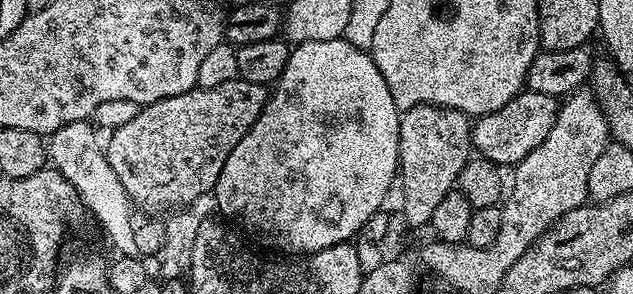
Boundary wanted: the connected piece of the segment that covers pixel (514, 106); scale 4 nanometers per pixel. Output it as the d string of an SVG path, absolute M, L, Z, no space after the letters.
M528 88L522 89L516 98L503 104L503 108L482 114L472 123L473 150L499 168L516 167L527 156L527 152L535 152L535 148L543 144L547 132L551 132L555 124L558 105L559 99L555 96L547 96Z

